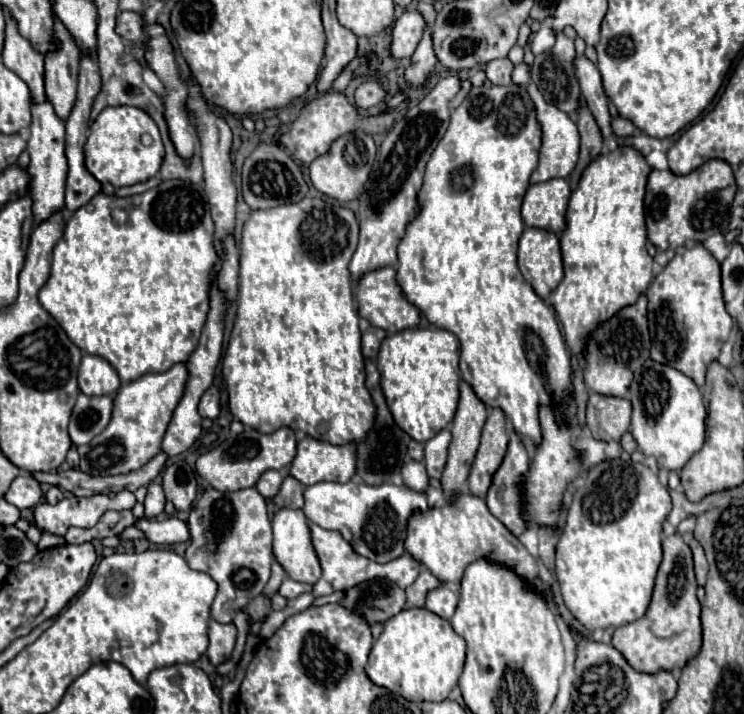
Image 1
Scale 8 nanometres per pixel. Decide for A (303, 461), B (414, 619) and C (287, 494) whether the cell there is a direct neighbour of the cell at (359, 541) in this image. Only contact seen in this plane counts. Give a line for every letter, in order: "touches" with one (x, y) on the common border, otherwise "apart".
A: touches (329, 481)
B: apart
C: touches (303, 498)

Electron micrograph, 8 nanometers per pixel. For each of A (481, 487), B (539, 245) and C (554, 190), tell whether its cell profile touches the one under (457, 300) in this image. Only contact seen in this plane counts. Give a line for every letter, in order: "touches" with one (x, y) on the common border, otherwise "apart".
A: touches (501, 411)
B: touches (521, 272)
C: touches (521, 206)

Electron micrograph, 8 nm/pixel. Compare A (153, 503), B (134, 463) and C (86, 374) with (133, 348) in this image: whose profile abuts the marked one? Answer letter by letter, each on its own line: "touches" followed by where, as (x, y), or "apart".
A: apart
B: touches (154, 372)
C: touches (108, 362)

